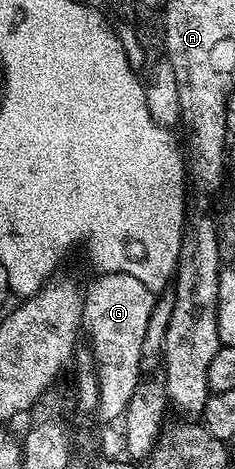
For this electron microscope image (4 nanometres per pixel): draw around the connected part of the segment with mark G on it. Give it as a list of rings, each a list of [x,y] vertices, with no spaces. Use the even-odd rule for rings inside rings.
[[[103,273],[84,290],[85,306],[81,319],[84,332],[89,332],[88,344],[96,361],[99,381],[98,418],[113,421],[124,418],[133,392],[143,381],[140,367],[143,337],[147,333],[148,319],[152,315],[155,295],[135,275]]]

